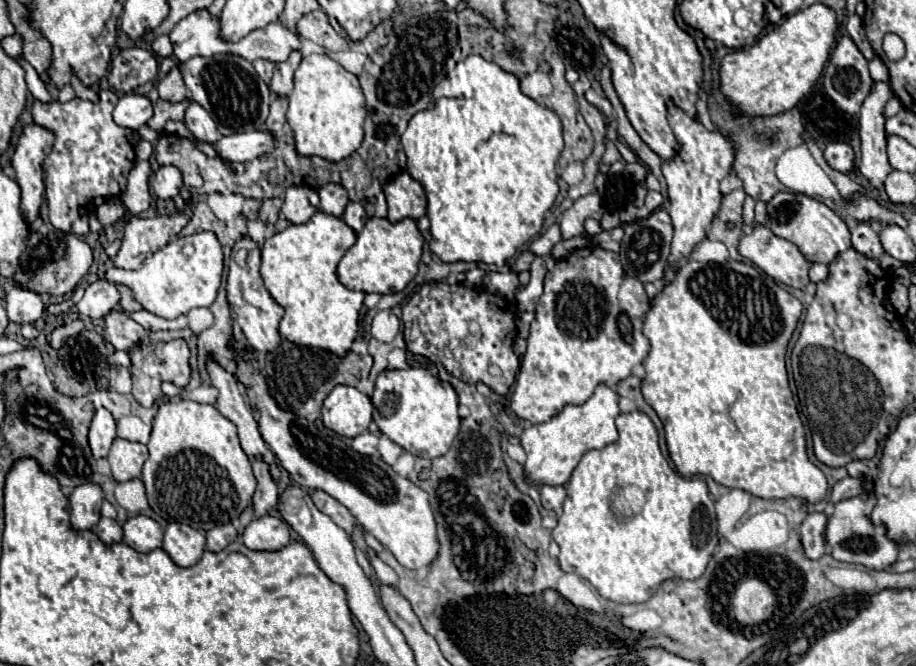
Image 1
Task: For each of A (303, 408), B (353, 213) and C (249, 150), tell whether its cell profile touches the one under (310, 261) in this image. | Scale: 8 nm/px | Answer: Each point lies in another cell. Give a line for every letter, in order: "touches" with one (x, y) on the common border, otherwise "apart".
A: touches (315, 347)
B: touches (349, 225)
C: apart

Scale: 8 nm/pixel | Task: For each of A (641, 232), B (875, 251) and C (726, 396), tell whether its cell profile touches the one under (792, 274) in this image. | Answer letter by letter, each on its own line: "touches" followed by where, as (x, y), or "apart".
A: apart
B: apart
C: touches (770, 276)

